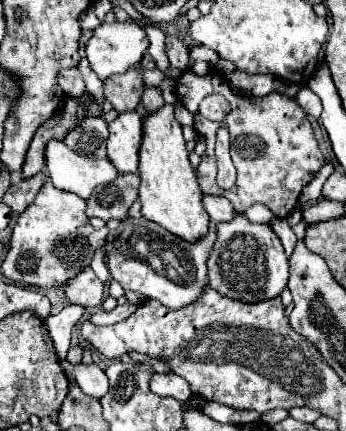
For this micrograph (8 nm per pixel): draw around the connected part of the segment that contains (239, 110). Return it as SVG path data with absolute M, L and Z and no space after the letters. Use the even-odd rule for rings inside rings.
M186 69L176 79L176 97L182 101L182 105L194 113L194 129L206 139L206 153L202 155L202 163L198 167L198 185L204 193L210 195L222 195L230 199L236 213L244 213L250 205L262 203L266 205L276 217L288 217L298 197L304 189L304 185L314 177L314 173L326 163L324 155L318 149L318 143L314 139L314 131L306 119L304 109L290 97L284 97L282 93L270 93L266 97L258 99L246 99L238 95L226 77L218 71L208 71L206 75L196 75L192 69ZM218 93L224 95L230 101L230 113L224 117L224 121L208 121L198 115L200 101L210 95ZM220 127L226 127L230 131L230 145L232 145L232 161L238 169L236 185L228 191L220 189L216 185L216 157L214 157L214 139L216 131Z

